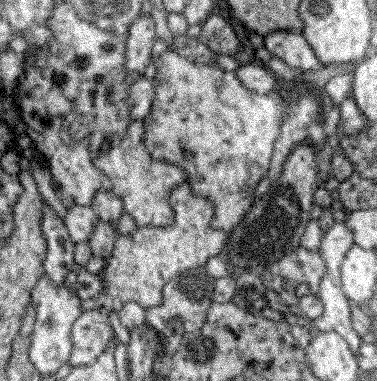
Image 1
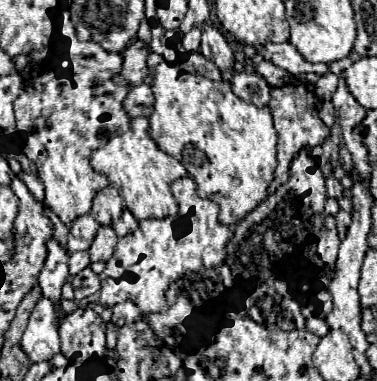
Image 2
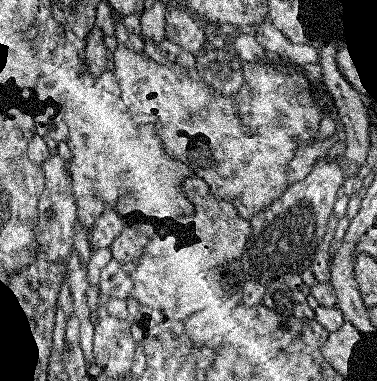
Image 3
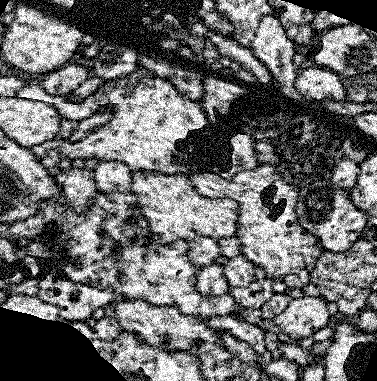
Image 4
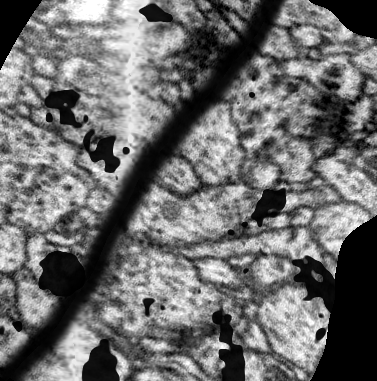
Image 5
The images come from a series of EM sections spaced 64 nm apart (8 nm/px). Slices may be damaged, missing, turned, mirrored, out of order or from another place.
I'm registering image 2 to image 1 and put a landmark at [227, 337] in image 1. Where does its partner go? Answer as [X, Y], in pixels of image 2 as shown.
[243, 356]

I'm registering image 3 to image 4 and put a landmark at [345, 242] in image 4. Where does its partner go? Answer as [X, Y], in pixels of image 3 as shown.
[209, 336]

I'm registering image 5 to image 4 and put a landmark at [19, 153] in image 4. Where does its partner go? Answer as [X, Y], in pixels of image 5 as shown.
[357, 201]

